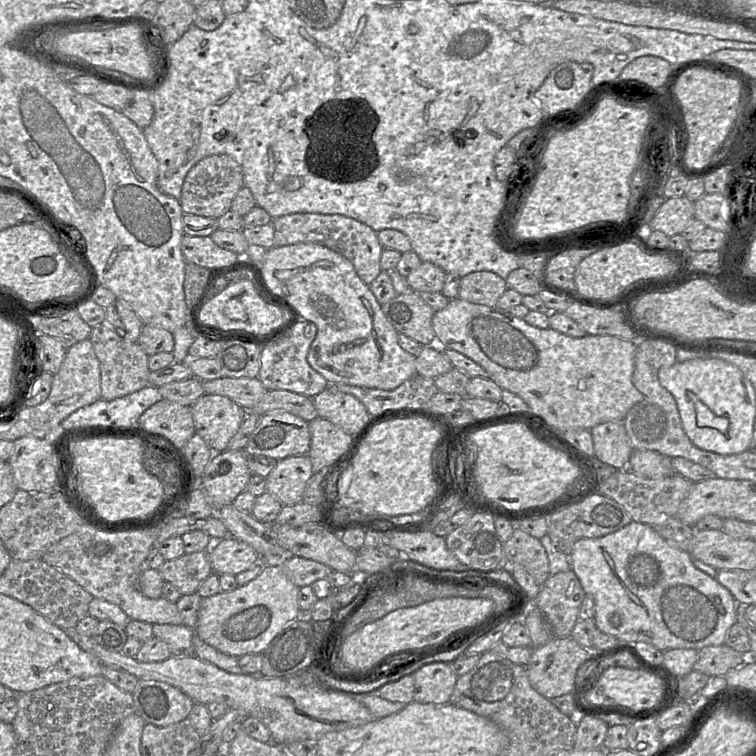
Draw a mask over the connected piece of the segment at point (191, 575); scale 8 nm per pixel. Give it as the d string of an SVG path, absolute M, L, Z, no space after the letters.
M208 551L184 553L176 559L166 560L159 571L182 595L197 592L201 583L213 573Z

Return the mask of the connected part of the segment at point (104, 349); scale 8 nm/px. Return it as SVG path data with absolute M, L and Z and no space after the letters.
M106 323L92 328L89 339L99 360L101 399L111 401L149 385L149 356L138 343L123 339Z

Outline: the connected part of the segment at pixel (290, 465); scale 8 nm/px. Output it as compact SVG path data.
M308 455L291 456L278 460L266 477L266 492L283 506L301 502L303 492L313 476L313 466Z

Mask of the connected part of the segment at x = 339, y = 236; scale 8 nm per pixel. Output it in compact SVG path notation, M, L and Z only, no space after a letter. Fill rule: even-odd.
M292 213L273 218L274 245L314 243L328 247L348 259L357 275L369 285L381 272L380 257L384 247L377 232L368 225L341 214Z

